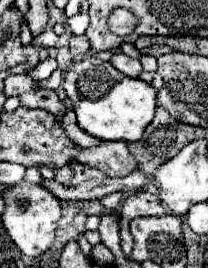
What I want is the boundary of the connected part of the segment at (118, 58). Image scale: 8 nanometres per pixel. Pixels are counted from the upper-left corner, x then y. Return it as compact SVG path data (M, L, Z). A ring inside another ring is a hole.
M116 52L110 62L112 62L112 66L116 70L120 70L124 76L130 76L130 78L138 78L138 74L142 72L140 60L134 60L134 58L126 56L124 52Z

